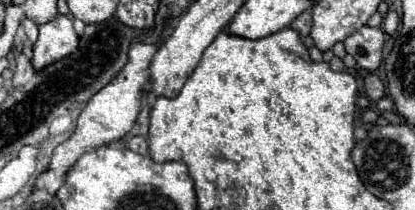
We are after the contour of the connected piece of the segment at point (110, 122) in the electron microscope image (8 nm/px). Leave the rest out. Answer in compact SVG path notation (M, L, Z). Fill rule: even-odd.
M133 41L131 51L129 51L129 63L125 65L125 69L107 87L103 87L97 95L91 97L91 101L87 103L87 107L79 115L75 133L65 143L57 145L57 149L53 151L51 167L37 177L37 183L35 183L37 189L43 187L49 193L57 193L57 189L63 185L63 179L65 179L67 169L87 149L95 149L95 147L101 147L101 145L119 141L123 135L127 135L131 131L131 127L133 127L133 123L135 123L135 119L139 115L139 109L141 109L141 89L149 81L149 63L151 63L157 47L159 45L145 45L145 43Z

